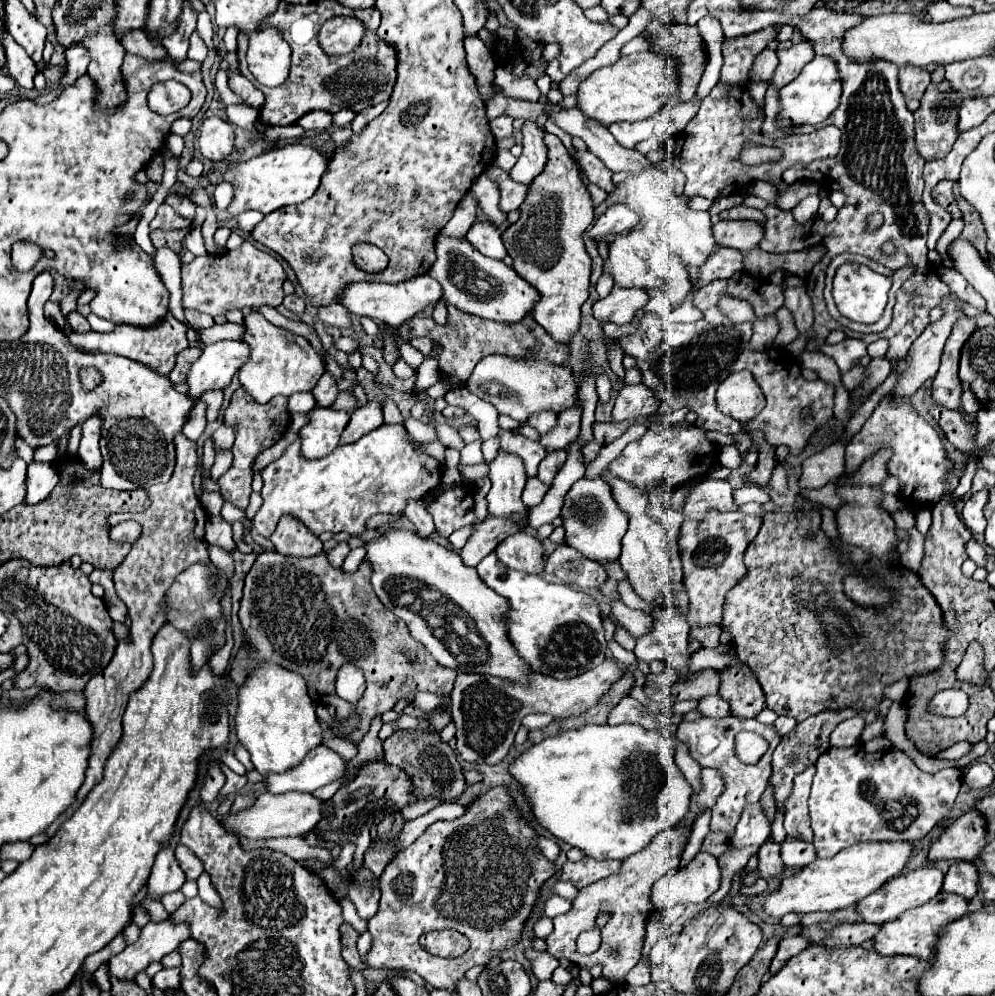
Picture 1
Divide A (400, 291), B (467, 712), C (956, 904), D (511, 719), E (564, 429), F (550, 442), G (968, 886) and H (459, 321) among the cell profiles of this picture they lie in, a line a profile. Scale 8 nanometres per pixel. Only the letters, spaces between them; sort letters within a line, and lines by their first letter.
A
B D
C
E F
G
H

